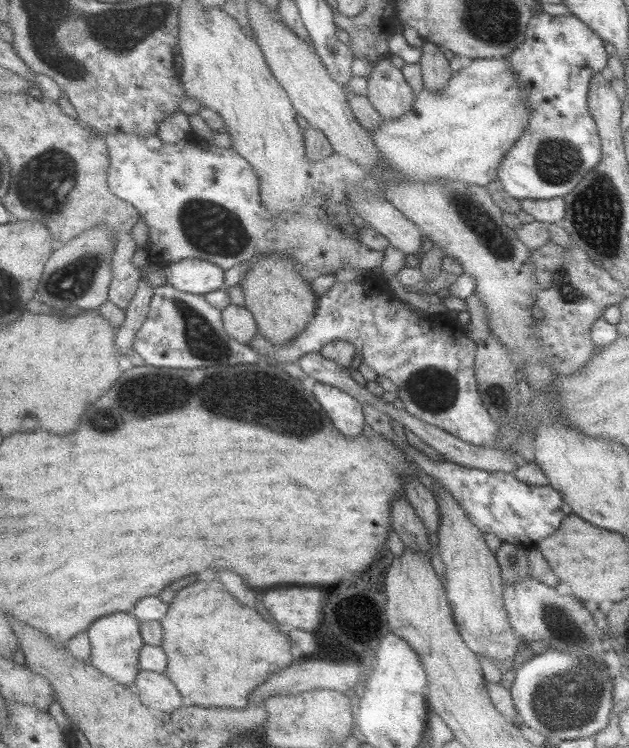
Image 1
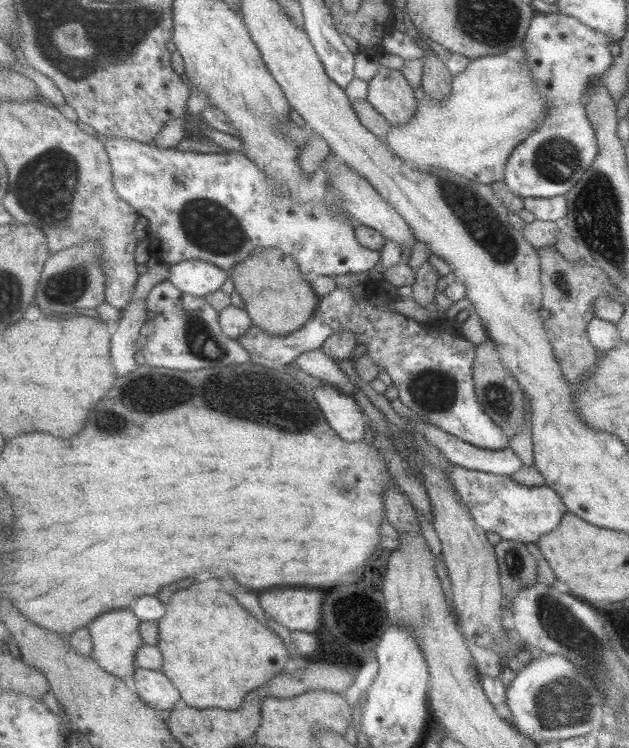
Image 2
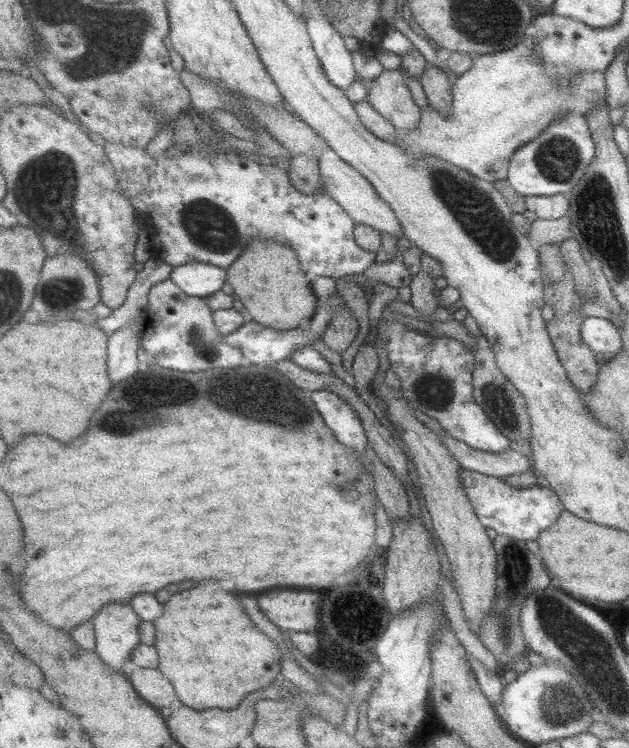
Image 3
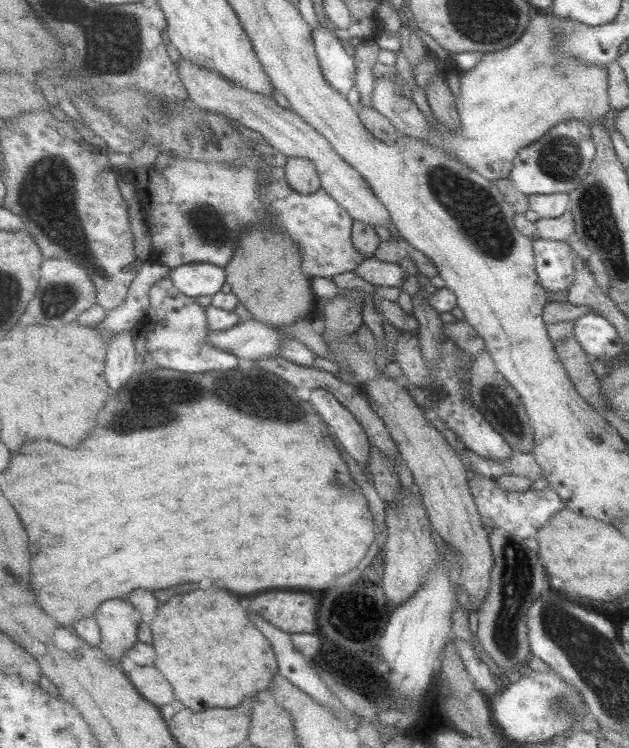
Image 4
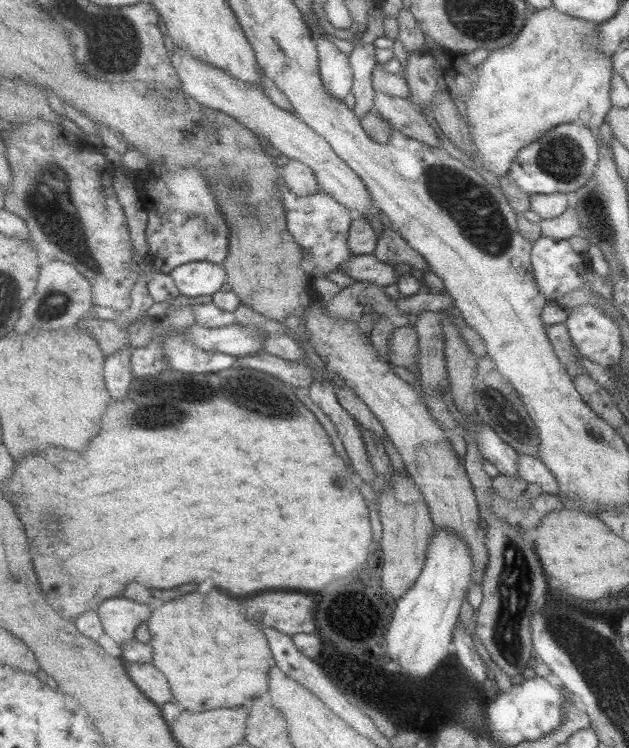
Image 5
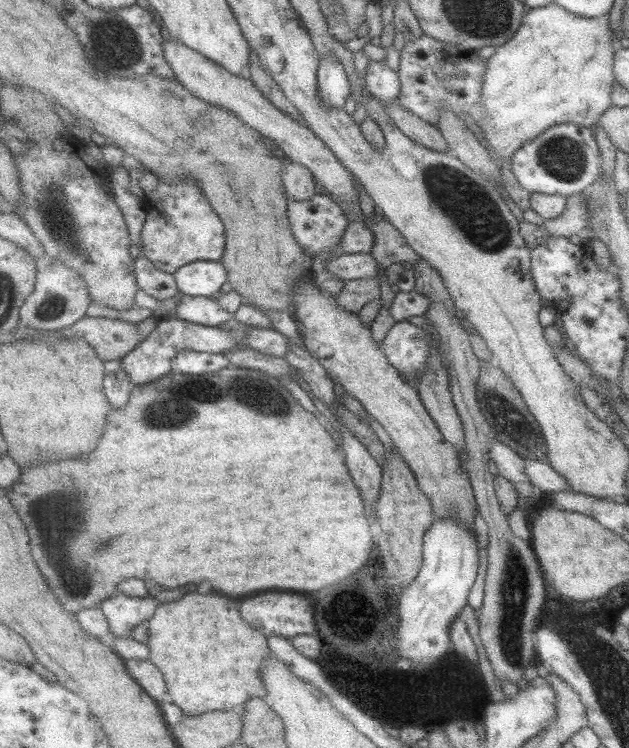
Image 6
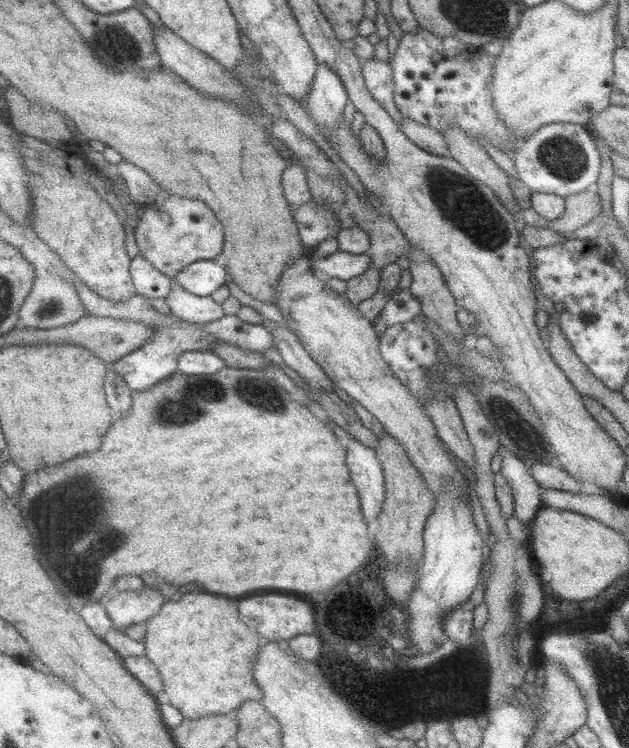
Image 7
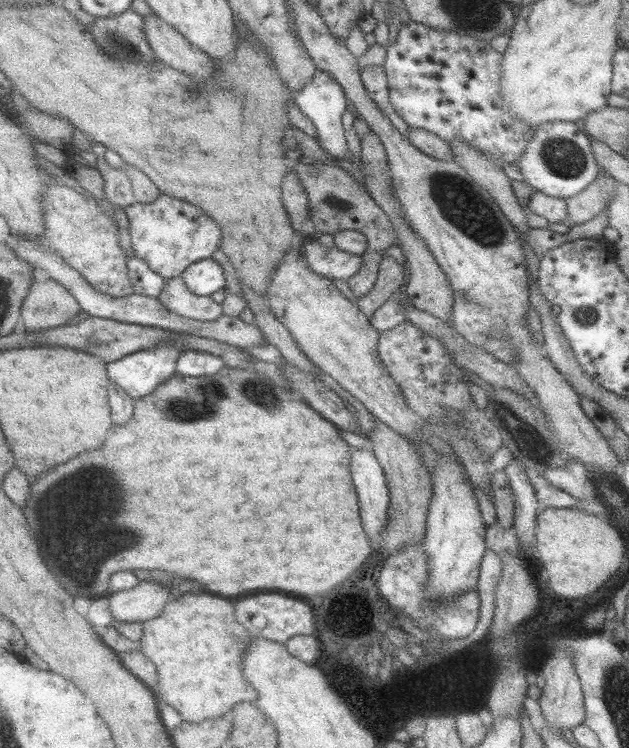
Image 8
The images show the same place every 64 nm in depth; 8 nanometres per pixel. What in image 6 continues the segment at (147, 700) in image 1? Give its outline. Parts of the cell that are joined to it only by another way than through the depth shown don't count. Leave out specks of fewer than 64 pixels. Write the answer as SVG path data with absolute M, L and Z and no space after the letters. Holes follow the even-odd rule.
M129 659L126 661L126 666L129 672L133 675L133 678L137 679L137 682L141 682L141 686L144 687L157 702L172 702L171 694L167 690L167 682L163 671L150 659Z

